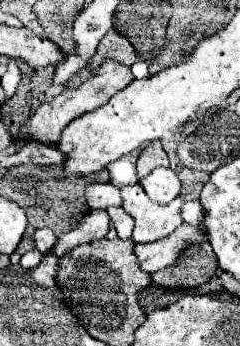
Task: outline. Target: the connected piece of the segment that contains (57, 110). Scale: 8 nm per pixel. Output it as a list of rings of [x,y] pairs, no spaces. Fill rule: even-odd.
[[[105,60],[101,66],[97,66],[91,76],[79,86],[79,88],[65,88],[59,96],[55,96],[53,100],[47,100],[45,104],[37,106],[35,112],[33,112],[33,118],[29,122],[29,128],[27,132],[23,134],[25,140],[39,140],[39,142],[45,142],[45,144],[57,144],[63,128],[75,120],[77,116],[85,114],[85,112],[91,112],[103,104],[107,104],[107,100],[119,92],[121,88],[125,88],[129,82],[133,80],[133,74],[131,74],[131,68],[127,68],[125,64],[119,64],[117,60]]]

